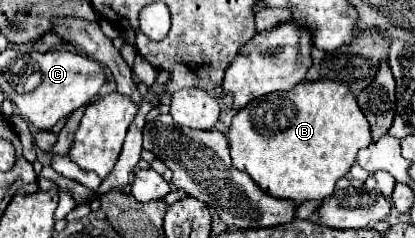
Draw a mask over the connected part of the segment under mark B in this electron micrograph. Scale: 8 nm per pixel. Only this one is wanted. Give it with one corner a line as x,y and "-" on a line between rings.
339,81
299,83
291,91
275,91
251,101
233,115
229,127
229,147
233,165
245,173
271,197
297,203
321,201
335,191
335,183
345,177
355,163
359,149
371,145
371,131
353,93

